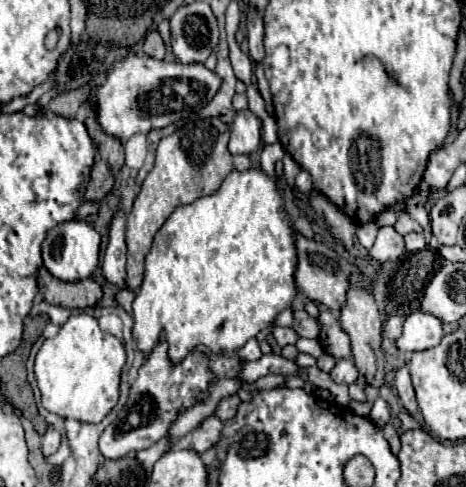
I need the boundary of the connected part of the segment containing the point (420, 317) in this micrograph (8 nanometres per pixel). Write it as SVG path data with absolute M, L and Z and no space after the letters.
M413 312L403 322L403 334L397 338L395 346L401 352L427 350L441 342L443 326L439 318L433 318L425 312Z

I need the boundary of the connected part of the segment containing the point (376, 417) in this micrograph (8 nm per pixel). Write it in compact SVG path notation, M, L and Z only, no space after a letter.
M377 398L375 402L373 402L373 408L371 408L371 420L379 426L379 428L383 428L387 422L389 422L389 404L383 400L383 398Z

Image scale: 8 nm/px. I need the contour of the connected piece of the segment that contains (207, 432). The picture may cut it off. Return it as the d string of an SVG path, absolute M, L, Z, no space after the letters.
M209 416L207 420L203 420L199 424L199 428L193 430L193 434L191 434L191 444L189 444L191 450L195 450L197 454L203 454L211 446L215 446L215 442L219 440L221 428L223 428L223 424L217 416Z

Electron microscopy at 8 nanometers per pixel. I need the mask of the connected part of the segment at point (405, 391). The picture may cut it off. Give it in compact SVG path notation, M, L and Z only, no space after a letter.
M407 364L401 370L397 370L395 388L397 388L397 394L399 394L405 410L411 412L411 414L417 414L417 400L415 400L415 392L413 392L411 374L409 374L409 366Z

